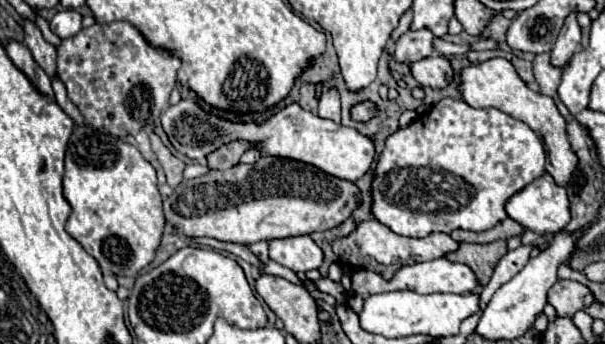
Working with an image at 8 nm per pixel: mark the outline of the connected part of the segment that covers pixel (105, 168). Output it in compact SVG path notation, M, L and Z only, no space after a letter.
M89 125L75 127L65 153L63 195L73 209L67 233L95 257L103 271L125 277L131 273L135 277L153 261L161 243L165 215L155 169L133 145Z

